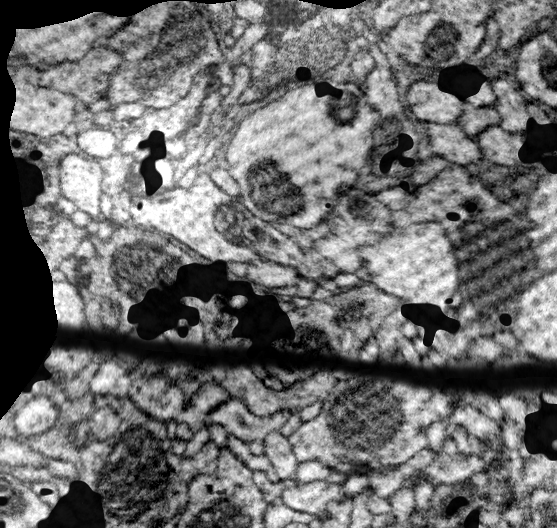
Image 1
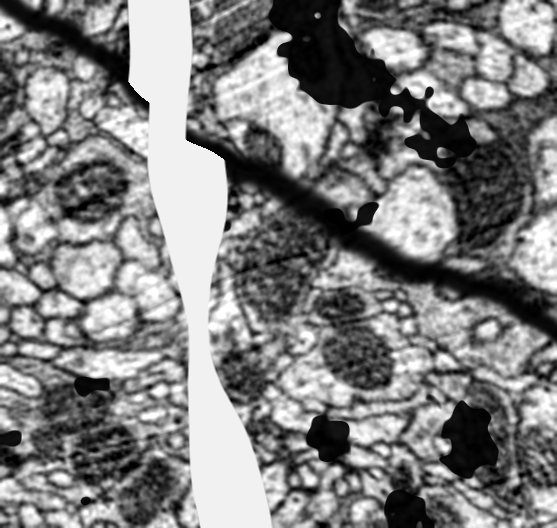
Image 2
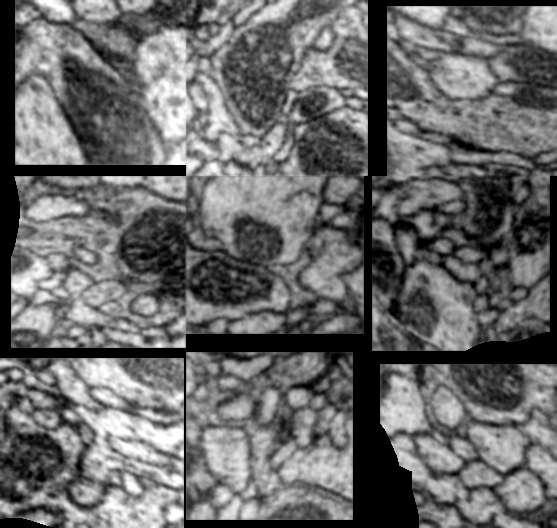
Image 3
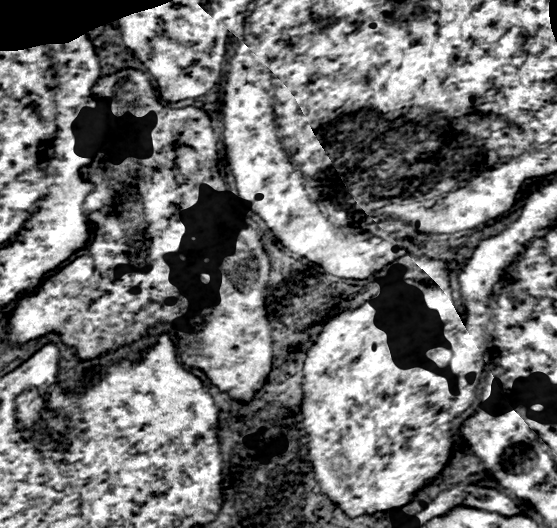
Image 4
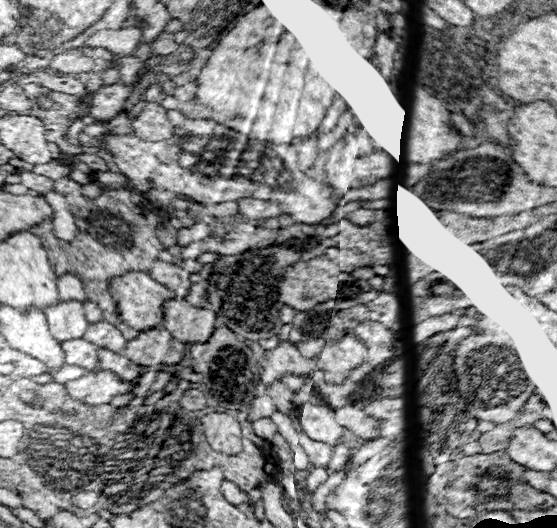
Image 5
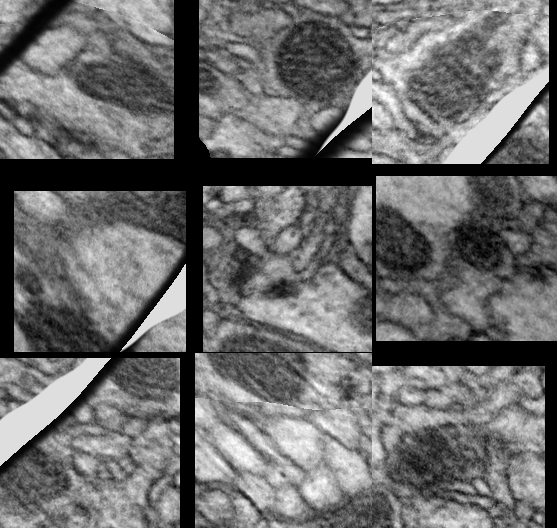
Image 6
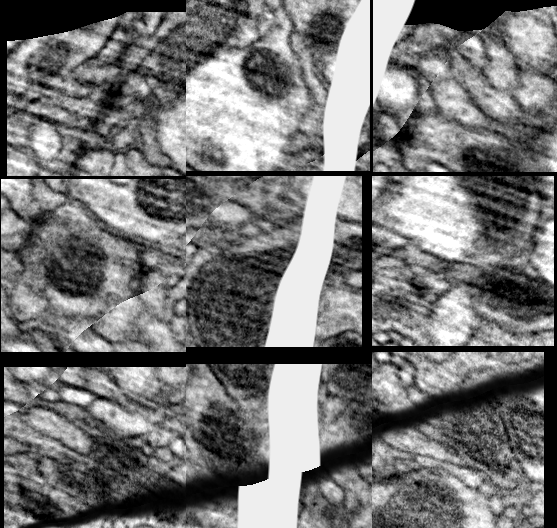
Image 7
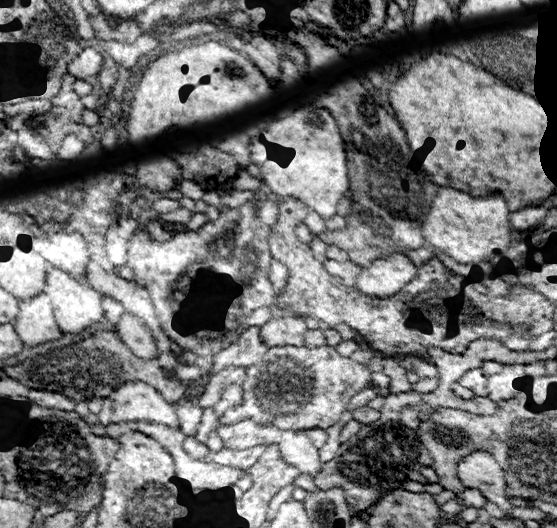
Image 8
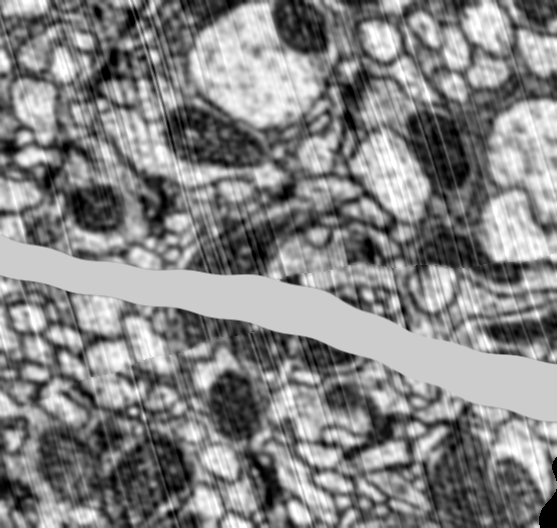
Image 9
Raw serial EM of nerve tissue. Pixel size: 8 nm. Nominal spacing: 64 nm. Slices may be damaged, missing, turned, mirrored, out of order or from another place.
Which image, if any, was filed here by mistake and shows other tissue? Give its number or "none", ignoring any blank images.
4

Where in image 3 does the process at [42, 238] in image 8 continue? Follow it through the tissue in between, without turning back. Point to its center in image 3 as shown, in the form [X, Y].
[540, 432]

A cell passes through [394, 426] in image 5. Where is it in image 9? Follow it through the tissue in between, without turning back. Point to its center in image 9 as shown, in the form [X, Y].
[398, 507]

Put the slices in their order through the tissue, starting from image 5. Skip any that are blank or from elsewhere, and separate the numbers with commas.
5, 9, 7, 2, 3, 1, 6, 8

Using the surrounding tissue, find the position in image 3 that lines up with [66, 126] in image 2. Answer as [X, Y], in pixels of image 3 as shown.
[258, 485]

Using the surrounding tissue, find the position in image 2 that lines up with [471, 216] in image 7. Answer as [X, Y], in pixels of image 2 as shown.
[457, 218]

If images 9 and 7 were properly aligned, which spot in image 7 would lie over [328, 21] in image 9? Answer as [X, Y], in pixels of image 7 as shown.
[298, 66]

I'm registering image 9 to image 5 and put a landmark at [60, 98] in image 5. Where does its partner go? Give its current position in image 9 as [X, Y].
[79, 61]

